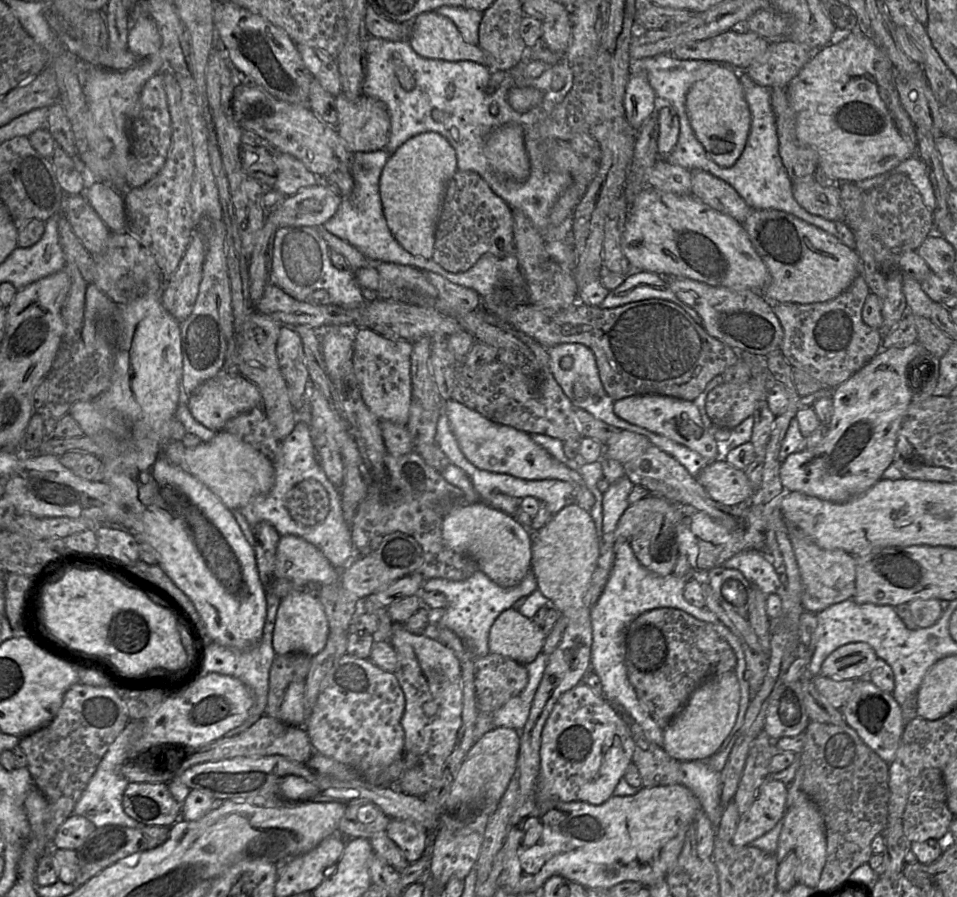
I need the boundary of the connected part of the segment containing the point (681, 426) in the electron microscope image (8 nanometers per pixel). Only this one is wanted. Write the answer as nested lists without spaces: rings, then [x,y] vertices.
[[[659,394],[633,395],[615,401],[614,412],[631,424],[665,436],[698,452],[707,460],[707,464],[717,458],[718,443],[714,432],[704,425],[694,401]]]

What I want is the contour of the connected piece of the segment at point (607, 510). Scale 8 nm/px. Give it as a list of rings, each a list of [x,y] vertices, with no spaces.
[[[625,475],[604,493],[603,497],[603,535],[615,531],[622,515],[630,506],[629,495],[634,487]]]

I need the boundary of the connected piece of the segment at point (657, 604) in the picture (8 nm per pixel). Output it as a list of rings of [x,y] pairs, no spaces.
[[[630,541],[624,542],[618,549],[613,568],[609,575],[605,588],[598,601],[591,609],[592,621],[592,646],[590,666],[599,678],[605,693],[605,699],[611,703],[618,712],[636,722],[644,731],[645,735],[658,746],[663,747],[663,729],[653,720],[649,712],[640,703],[637,694],[631,685],[624,662],[623,638],[625,629],[641,614],[658,608],[674,608],[707,622],[715,628],[735,653],[737,664],[735,673],[740,686],[739,712],[747,712],[751,702],[750,685],[746,679],[746,661],[739,639],[706,607],[699,608],[690,604],[684,597],[684,588],[688,580],[695,578],[701,583],[708,582],[708,573],[690,569],[684,577],[674,574],[667,576],[658,575],[645,568],[636,558]]]

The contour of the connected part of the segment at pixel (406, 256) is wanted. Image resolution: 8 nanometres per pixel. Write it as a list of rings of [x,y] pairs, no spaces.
[[[382,149],[374,152],[353,153],[350,173],[354,186],[348,197],[343,197],[337,212],[323,227],[334,236],[355,247],[373,261],[405,265],[405,261],[434,262],[431,258],[414,256],[406,251],[392,235],[383,213],[379,192],[379,181],[383,167],[390,154]]]

